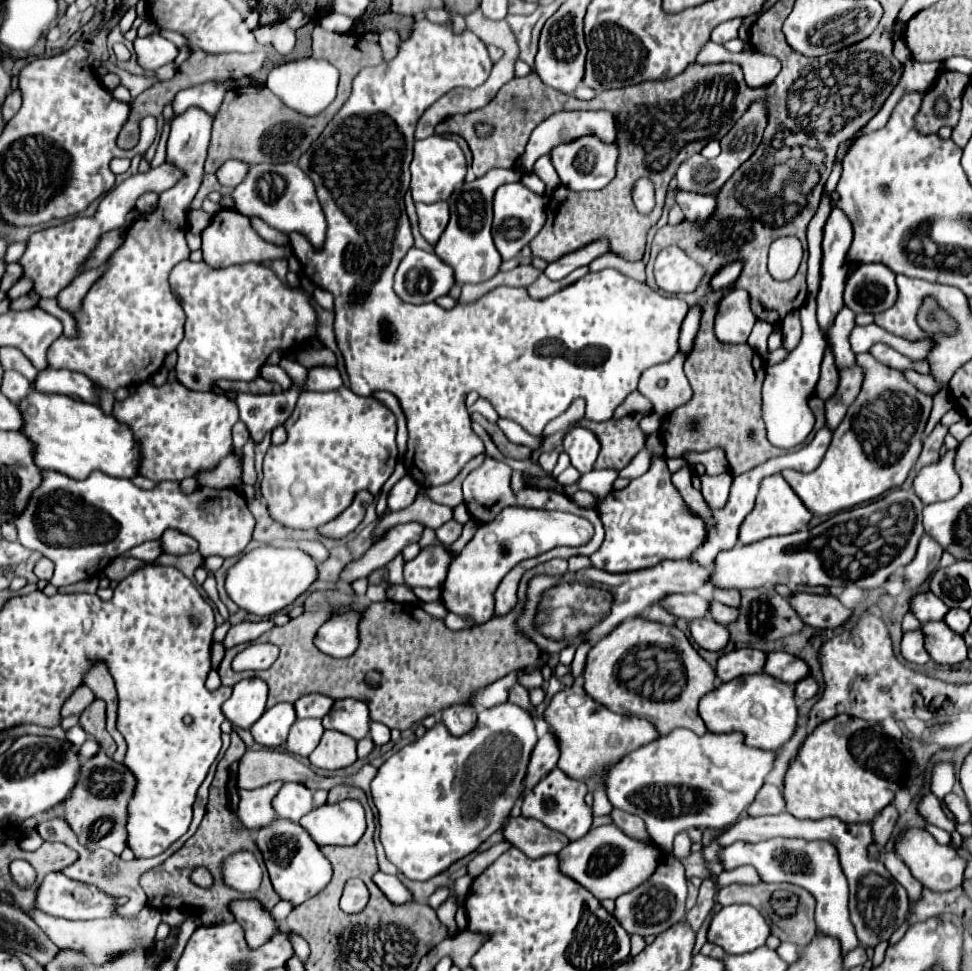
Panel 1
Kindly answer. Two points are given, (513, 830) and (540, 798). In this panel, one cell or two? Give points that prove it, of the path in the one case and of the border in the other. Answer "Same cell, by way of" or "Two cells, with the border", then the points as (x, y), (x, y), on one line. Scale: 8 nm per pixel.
Two cells, with the border (522, 816), (540, 821), (545, 827), (564, 833), (570, 841)

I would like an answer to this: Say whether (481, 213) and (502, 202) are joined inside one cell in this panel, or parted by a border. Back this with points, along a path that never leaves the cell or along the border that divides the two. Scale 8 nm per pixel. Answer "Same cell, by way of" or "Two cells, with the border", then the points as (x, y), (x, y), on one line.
Two cells, with the border (504, 260), (499, 251), (497, 251), (492, 236), (492, 220), (494, 217), (492, 202), (495, 191), (501, 185), (520, 180)

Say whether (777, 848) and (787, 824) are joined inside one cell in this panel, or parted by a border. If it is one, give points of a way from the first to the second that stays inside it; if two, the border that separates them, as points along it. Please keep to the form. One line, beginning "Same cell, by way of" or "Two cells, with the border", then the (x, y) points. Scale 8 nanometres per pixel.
Two cells, with the border (739, 841), (758, 843), (761, 841), (768, 841), (770, 838), (775, 837), (791, 839), (799, 838), (806, 839), (807, 841), (823, 841)

